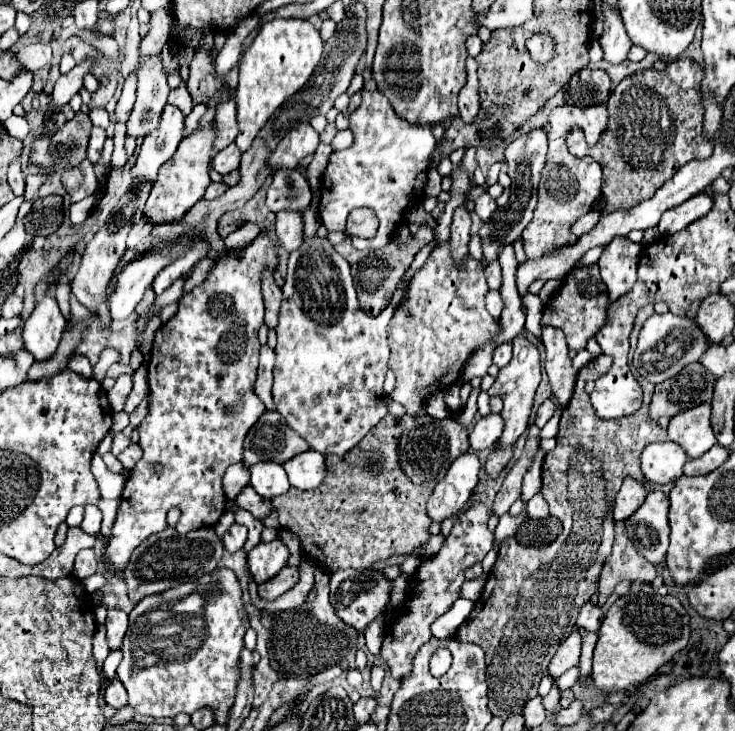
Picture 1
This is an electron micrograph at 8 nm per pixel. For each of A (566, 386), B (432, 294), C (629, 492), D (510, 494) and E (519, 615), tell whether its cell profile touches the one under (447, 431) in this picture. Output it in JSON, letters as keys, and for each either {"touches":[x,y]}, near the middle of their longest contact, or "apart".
{"A":"apart","B":{"touches":[414,416]},"C":"apart","D":"apart","E":"apart"}

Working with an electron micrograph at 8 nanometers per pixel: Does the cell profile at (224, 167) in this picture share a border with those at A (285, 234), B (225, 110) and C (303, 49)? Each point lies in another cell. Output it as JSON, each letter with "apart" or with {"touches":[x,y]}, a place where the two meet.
{"A":"apart","B":{"touches":[226,147]},"C":{"touches":[237,146]}}

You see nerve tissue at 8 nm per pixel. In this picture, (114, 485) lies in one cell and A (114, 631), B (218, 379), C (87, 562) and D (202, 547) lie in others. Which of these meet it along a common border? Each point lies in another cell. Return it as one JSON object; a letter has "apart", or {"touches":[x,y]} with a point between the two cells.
{"A":"apart","B":{"touches":[122,489]},"C":"apart","D":"apart"}

